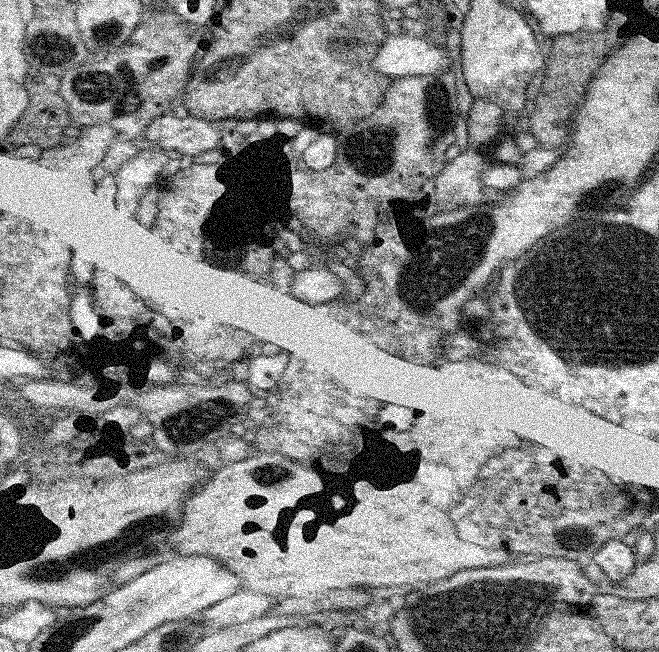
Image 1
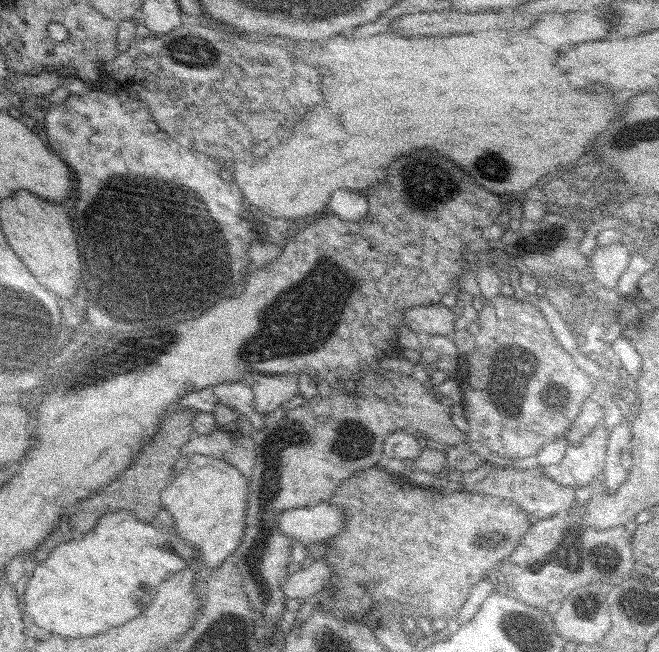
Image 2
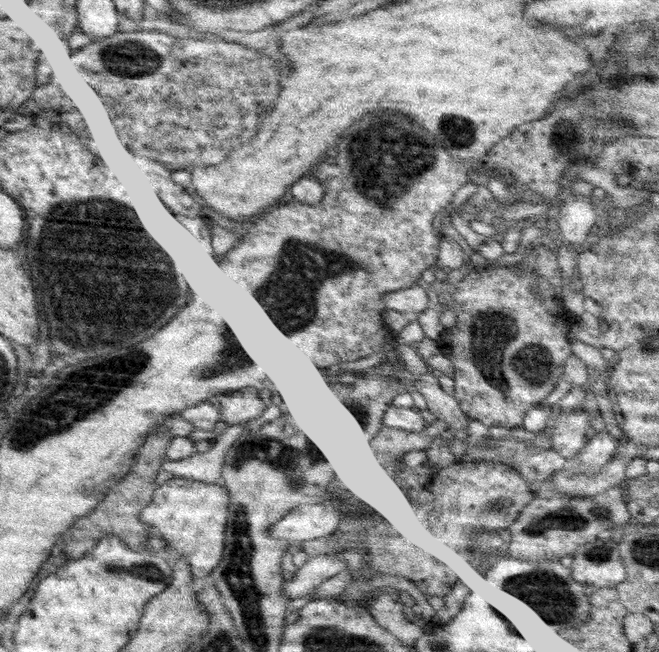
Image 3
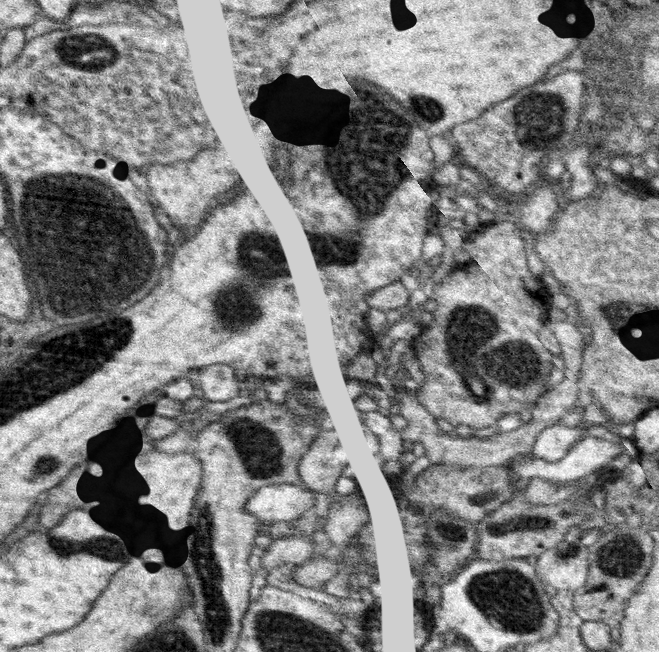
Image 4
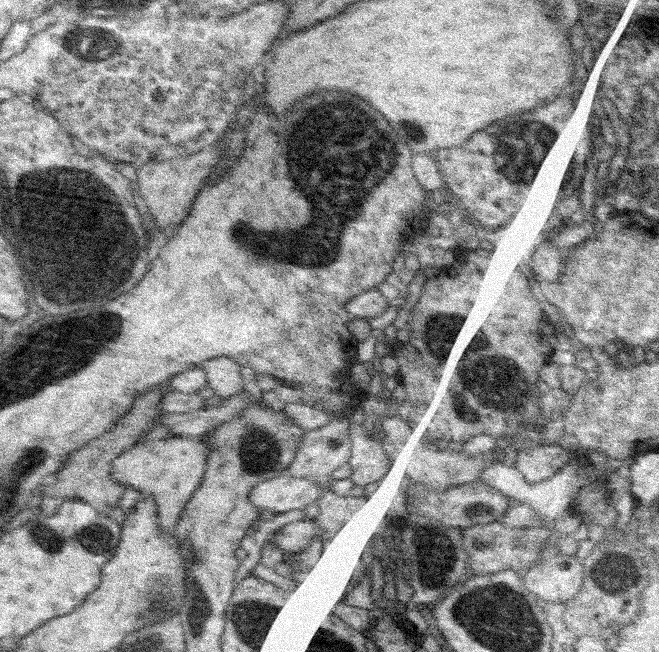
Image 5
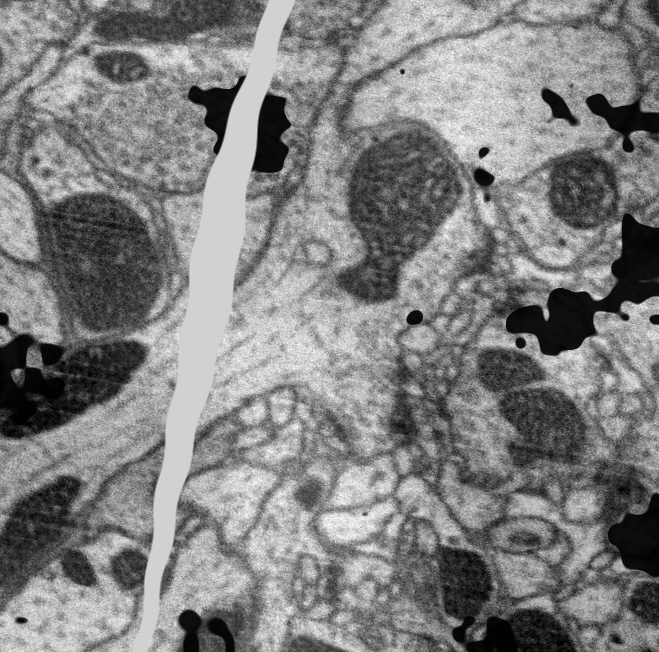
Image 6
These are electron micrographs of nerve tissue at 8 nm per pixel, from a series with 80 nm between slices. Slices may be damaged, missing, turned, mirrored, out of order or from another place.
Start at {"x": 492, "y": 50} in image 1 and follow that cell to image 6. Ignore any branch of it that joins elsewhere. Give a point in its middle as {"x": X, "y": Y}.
{"x": 232, "y": 496}

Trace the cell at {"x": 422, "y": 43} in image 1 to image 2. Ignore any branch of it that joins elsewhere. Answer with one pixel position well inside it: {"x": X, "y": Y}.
{"x": 309, "y": 526}

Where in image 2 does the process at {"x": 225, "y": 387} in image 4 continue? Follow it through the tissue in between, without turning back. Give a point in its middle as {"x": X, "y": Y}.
{"x": 271, "y": 391}

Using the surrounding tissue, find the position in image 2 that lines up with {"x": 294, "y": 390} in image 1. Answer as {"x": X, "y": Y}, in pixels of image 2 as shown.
{"x": 441, "y": 256}

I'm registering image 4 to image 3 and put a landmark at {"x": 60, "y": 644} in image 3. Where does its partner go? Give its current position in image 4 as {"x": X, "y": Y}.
{"x": 16, "y": 621}

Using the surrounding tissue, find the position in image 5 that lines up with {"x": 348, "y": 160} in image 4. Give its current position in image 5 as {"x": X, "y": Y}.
{"x": 314, "y": 162}

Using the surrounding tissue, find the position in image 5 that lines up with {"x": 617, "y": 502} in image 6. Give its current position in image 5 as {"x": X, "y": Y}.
{"x": 574, "y": 469}

